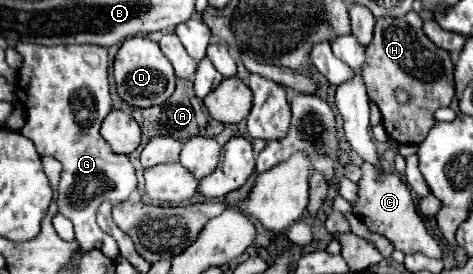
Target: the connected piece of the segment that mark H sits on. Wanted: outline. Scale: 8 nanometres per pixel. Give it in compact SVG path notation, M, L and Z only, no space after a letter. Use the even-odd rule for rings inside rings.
M378 19L376 27L374 27L374 39L372 43L366 47L366 63L362 69L362 77L368 89L368 95L372 97L372 101L378 105L382 117L382 125L388 131L388 139L396 141L398 145L418 145L424 141L424 137L428 135L428 131L436 125L434 119L434 111L440 107L448 107L452 97L454 97L454 81L452 81L452 59L450 55L436 47L422 31L412 29L404 19ZM404 89L408 93L408 101L406 103L398 103L396 101L396 91Z

